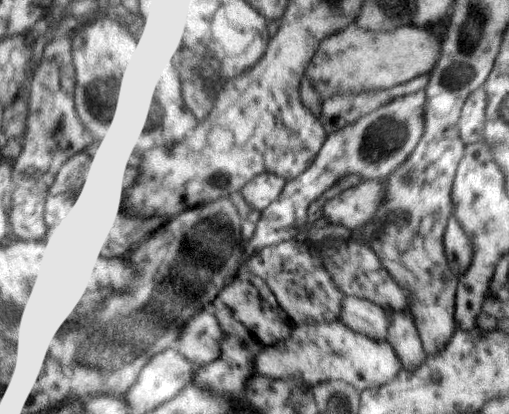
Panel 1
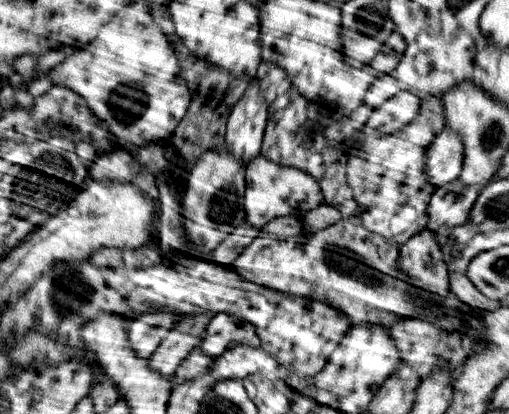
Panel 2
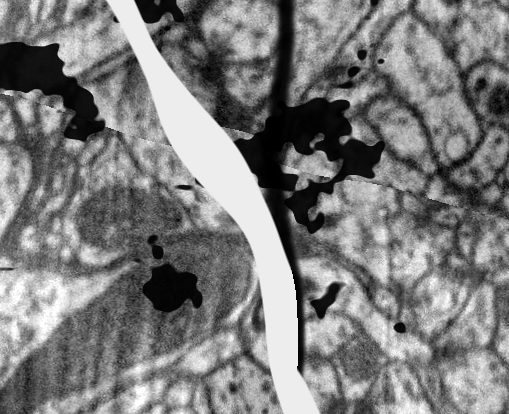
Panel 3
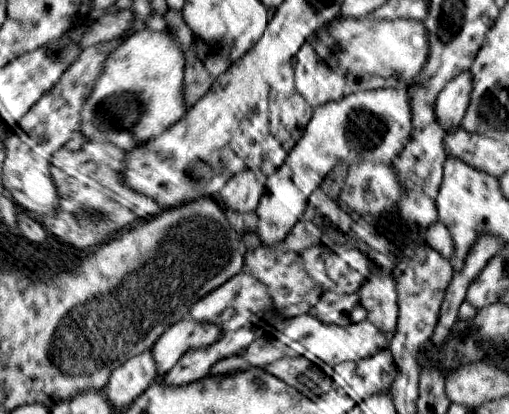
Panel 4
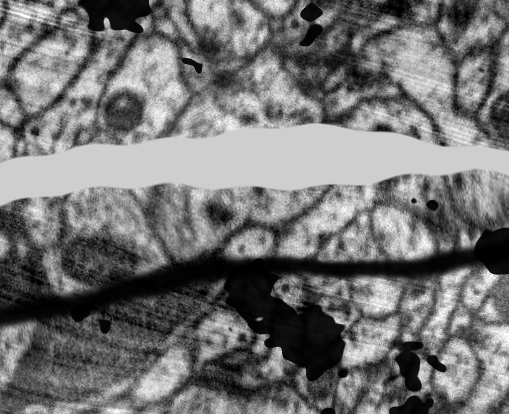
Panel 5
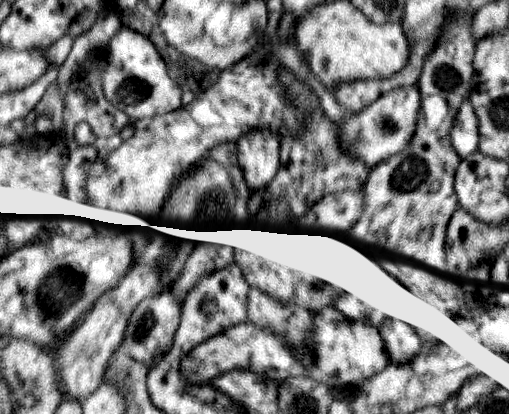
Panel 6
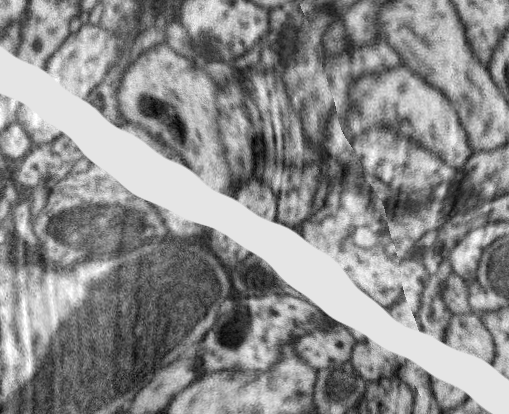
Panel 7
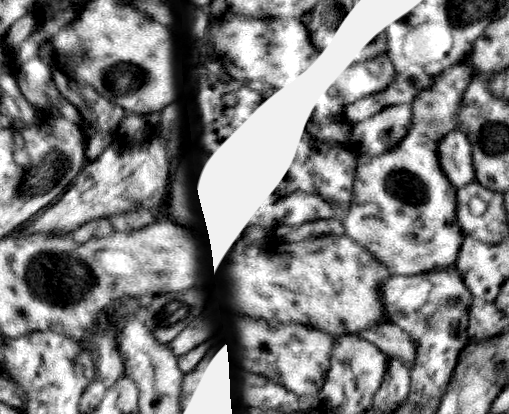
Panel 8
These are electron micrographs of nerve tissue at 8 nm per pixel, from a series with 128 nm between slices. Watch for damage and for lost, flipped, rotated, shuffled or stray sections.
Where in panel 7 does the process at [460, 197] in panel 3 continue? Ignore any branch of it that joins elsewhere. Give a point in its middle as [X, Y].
[465, 255]

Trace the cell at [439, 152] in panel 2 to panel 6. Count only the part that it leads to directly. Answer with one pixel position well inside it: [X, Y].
[464, 134]

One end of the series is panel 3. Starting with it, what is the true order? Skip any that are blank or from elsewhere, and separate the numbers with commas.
3, 7, 5, 4, 1, 6, 8, 2

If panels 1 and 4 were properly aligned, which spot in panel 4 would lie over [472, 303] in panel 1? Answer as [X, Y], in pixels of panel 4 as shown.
[463, 290]

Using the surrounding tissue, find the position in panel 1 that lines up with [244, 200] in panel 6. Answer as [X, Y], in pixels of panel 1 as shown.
[255, 208]

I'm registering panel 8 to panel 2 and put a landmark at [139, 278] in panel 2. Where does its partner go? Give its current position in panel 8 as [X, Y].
[153, 253]

